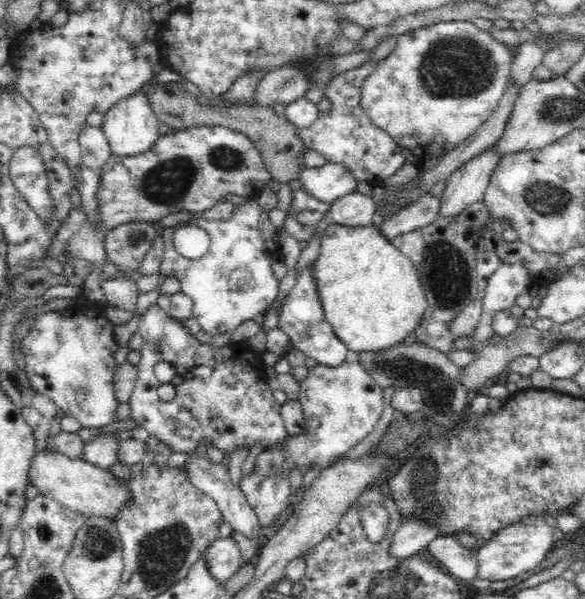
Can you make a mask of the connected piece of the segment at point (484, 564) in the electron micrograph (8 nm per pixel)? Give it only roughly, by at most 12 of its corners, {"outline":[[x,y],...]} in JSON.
{"outline":[[541,516],[478,547],[477,578],[512,580],[539,566],[557,531]]}

